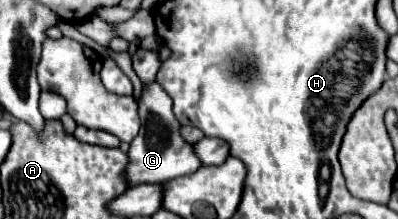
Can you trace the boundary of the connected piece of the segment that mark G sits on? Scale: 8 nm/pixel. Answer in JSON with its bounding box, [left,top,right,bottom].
[123,83,201,185]

